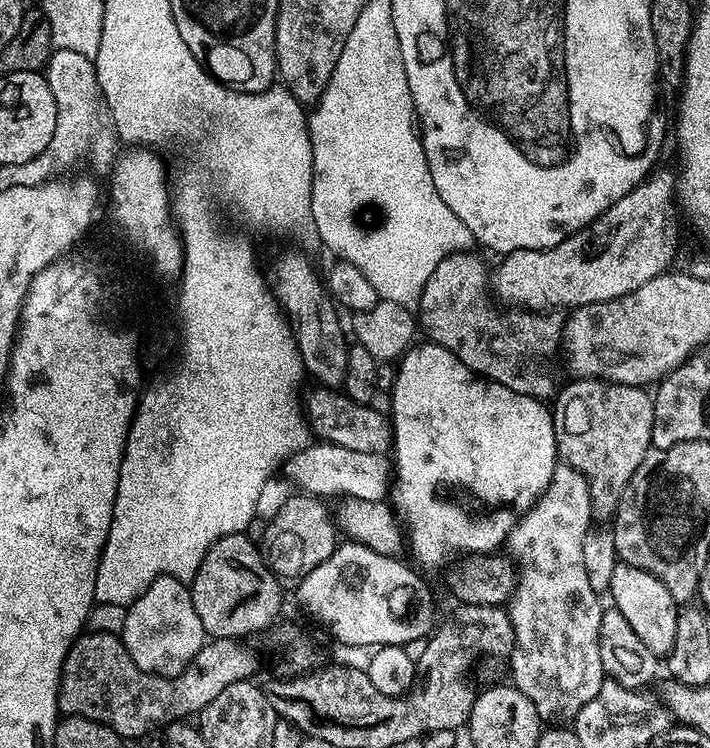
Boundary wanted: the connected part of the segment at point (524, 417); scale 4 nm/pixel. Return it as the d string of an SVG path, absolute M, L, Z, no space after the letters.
M431 342L413 343L399 357L392 395L392 446L394 457L394 487L390 496L412 500L412 488L432 488L432 484L464 484L476 496L484 496L495 504L503 503L517 510L527 510L535 504L552 481L558 466L556 435L552 413L533 396L518 394L493 380L475 375L450 350Z

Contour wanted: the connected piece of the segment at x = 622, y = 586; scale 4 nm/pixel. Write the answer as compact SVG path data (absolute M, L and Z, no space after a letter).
M617 563L616 569L610 577L607 595L612 596L611 607L616 608L626 622L630 622L630 630L642 638L646 650L650 650L657 658L667 657L674 644L674 630L676 629L676 614L678 601L646 570L638 570L629 564Z

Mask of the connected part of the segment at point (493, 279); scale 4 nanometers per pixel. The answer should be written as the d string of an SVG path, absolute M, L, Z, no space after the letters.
M663 166L657 167L649 172L648 177L638 186L634 186L634 190L630 190L630 194L626 194L622 198L618 198L618 202L614 202L614 206L610 206L601 214L598 219L593 220L587 228L583 228L581 232L575 232L573 236L568 236L562 242L558 242L556 248L544 248L540 252L538 250L518 250L517 252L507 253L503 257L504 260L500 264L500 269L493 271L490 276L490 288L494 293L495 299L501 305L519 308L521 310L531 310L534 312L548 312L549 310L571 310L581 308L587 304L597 304L598 302L606 302L614 298L622 298L626 294L630 294L634 290L638 290L638 286L646 286L646 282L650 282L650 278L661 276L663 272L669 271L672 255L676 252L676 235L679 234L680 228L676 225L676 216L678 220L678 176L675 171L667 172Z

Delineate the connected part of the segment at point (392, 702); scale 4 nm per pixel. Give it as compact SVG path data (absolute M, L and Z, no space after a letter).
M324 668L309 671L307 674L296 674L293 680L276 680L272 685L267 685L268 699L273 702L294 702L304 704L308 712L314 713L314 722L317 726L334 724L339 732L368 732L368 728L384 728L384 724L392 724L396 728L396 720L400 720L400 708L396 704L408 704L409 697L387 696L374 687L370 682L367 671L356 668Z

